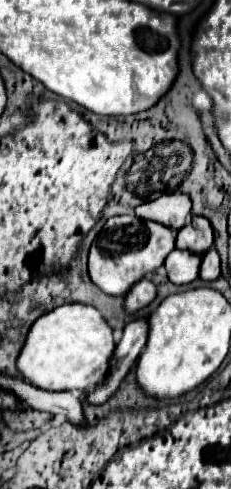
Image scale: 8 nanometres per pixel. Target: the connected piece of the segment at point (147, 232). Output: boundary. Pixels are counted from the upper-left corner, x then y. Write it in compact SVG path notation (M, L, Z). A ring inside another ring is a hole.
M113 216L105 222L101 234L91 244L89 252L89 276L99 290L109 296L125 296L149 270L155 270L165 262L175 248L175 236L171 228L157 222L141 220L137 216Z

